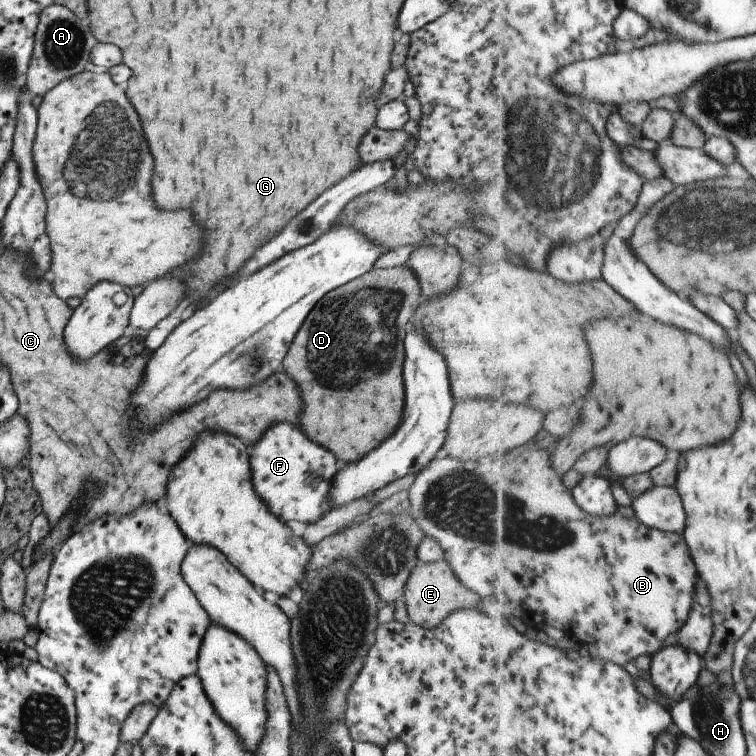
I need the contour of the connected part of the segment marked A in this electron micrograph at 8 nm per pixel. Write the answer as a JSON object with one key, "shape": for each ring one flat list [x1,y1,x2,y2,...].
{"shape":[[53,4,43,7,36,29,34,50,28,74,26,74,27,90,32,96,44,96,46,92,58,86,63,80,80,74,86,68,86,63,90,62,92,48,96,43,97,40,90,30,89,21,80,20,64,5]]}

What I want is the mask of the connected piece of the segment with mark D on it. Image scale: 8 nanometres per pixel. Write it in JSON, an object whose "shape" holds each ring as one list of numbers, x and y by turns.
{"shape":[[404,265,389,269,373,268,323,296,316,302,312,312,296,333,296,338,284,358,284,370,300,386,304,398,306,408,302,414,302,424,306,426,305,435,312,442,333,452,341,465,360,460,372,452,386,438,392,436,400,424,405,404,405,386,402,378,402,364,405,359,404,338,409,331,415,309,423,299,421,284,410,268]]}

